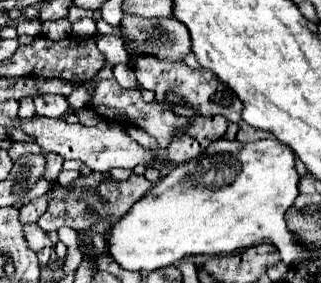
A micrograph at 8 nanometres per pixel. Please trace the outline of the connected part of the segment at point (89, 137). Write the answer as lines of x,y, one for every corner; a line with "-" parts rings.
34,116
32,120
24,122
20,120
18,124
20,130
24,130
26,134
36,138
36,144
40,148
44,148
46,152
54,152
60,154
64,160
80,160
82,164
86,164
92,170
98,172
110,172
112,168
120,166
126,170
136,168
138,164
148,166
154,164
158,160
158,154
154,150
142,148
138,142
134,142
118,122
106,122
100,120
96,126
86,128
82,124
68,124
60,118
42,118
42,116

